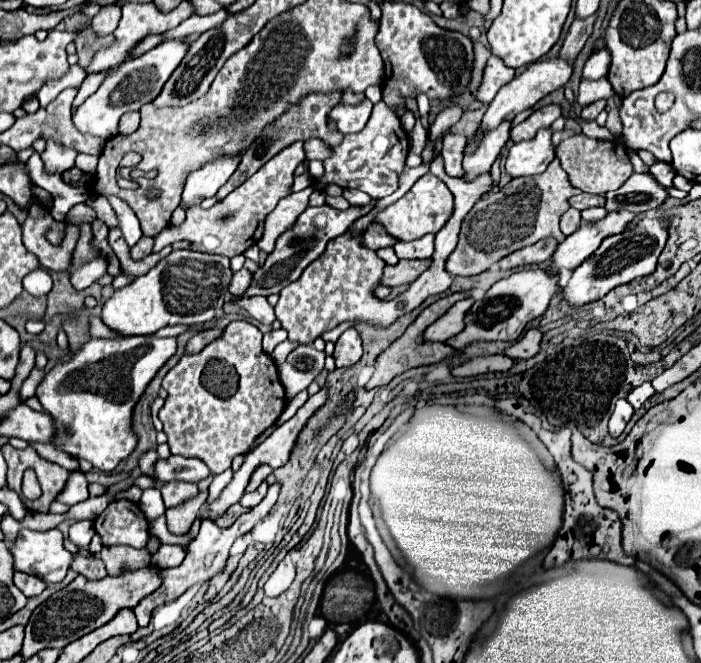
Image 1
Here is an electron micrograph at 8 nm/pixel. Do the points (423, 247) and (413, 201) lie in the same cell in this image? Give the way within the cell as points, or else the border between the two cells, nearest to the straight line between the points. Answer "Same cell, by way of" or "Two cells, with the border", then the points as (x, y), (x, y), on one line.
Two cells, with the border (398, 241), (417, 240), (418, 238), (422, 238), (422, 236), (425, 236), (429, 233), (434, 233), (436, 235)

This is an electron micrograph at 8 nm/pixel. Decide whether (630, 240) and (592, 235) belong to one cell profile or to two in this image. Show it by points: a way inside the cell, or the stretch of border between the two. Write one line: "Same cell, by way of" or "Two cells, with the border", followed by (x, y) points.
Two cells, with the border (572, 271), (600, 247), (604, 238), (623, 233), (626, 229)

